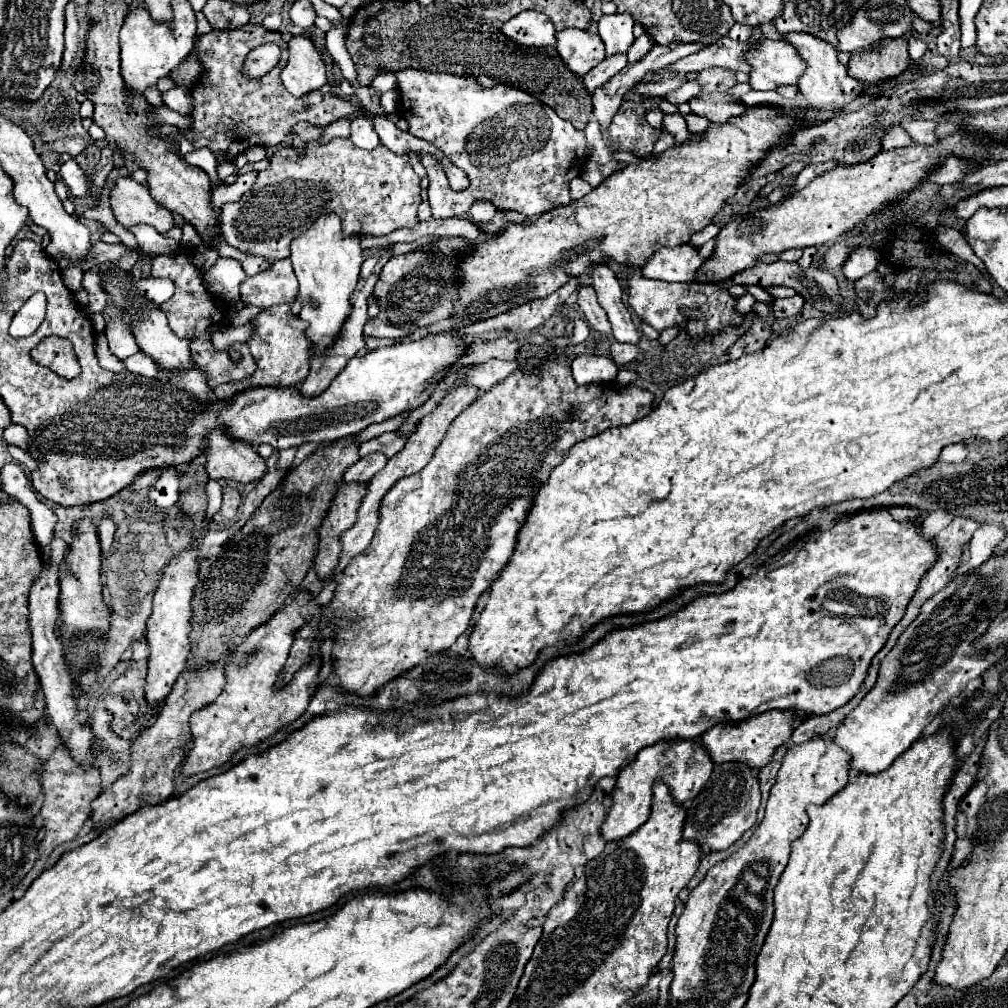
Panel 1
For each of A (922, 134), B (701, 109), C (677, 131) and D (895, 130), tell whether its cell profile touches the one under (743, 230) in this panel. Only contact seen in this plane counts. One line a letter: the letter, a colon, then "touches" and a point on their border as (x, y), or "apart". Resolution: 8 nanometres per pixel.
A: touches (928, 144)
B: apart
C: apart
D: touches (898, 147)

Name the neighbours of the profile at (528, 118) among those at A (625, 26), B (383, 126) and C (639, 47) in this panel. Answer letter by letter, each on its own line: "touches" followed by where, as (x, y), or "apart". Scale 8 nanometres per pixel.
A: apart
B: touches (415, 135)
C: apart

